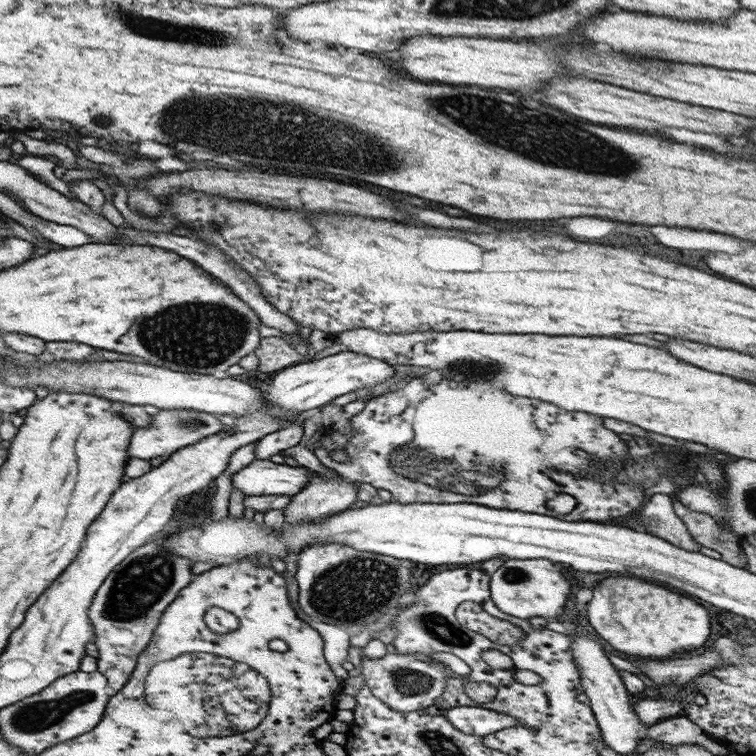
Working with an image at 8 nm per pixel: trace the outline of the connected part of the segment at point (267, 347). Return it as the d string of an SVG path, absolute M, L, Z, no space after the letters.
M277 336L261 337L258 347L253 354L257 357L257 370L261 373L277 373L283 368L291 367L298 363L305 363L324 356L334 355L348 350L342 344L332 343L331 347L317 352L316 355L299 354L289 347L285 340Z

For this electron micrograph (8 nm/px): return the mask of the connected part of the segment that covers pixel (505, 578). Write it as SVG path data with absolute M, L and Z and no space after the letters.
M540 558L505 559L503 564L490 574L488 589L495 606L505 614L520 619L539 616L548 621L555 621L555 618L565 610L571 583L565 579L562 572L560 573L553 567L553 563L549 560Z

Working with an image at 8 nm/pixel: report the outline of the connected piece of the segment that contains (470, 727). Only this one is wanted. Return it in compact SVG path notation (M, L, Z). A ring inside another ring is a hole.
M455 706L443 710L442 713L453 728L473 736L482 737L518 723L502 712L477 706Z

